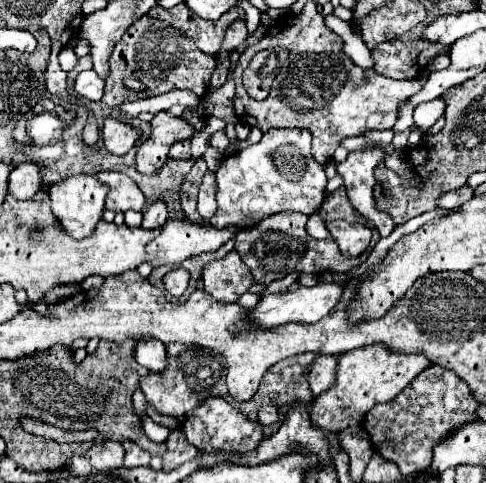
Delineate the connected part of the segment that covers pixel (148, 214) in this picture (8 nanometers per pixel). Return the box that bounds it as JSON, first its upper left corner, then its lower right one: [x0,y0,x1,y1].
[142,202,168,230]

